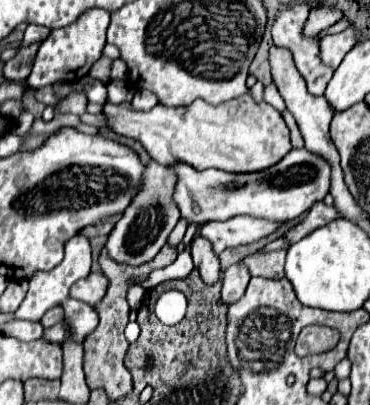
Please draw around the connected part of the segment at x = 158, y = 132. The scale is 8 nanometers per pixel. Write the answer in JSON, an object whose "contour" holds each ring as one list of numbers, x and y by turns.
{"contour":[[250,94,238,96,220,106,194,100,190,106,182,108,166,108,158,104,150,112,136,112,130,104,116,106,108,102,104,114,118,134,140,140,148,154,164,166,174,160,188,160,194,168,252,172,276,164,276,160,282,160,292,148,288,126,282,116,268,102,254,102]]}

